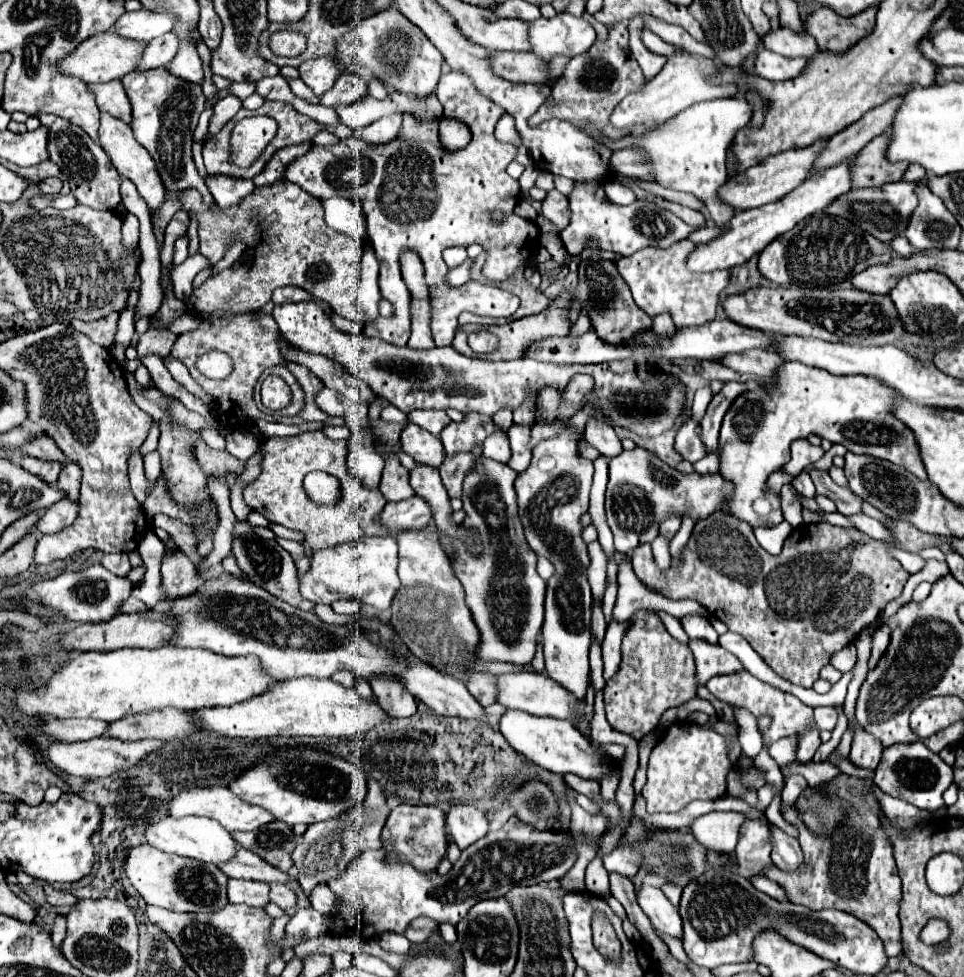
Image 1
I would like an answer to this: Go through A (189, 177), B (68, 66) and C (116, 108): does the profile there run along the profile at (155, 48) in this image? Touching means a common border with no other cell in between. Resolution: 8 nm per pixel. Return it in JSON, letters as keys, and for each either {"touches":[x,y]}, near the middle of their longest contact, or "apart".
{"A":{"touches":[150,69]},"B":{"touches":[141,56]},"C":"apart"}

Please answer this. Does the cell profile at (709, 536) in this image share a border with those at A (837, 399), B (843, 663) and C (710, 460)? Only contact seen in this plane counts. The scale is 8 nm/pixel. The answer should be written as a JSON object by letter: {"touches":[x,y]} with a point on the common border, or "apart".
{"A":{"touches":[738,518]},"B":{"touches":[839,650]},"C":"apart"}

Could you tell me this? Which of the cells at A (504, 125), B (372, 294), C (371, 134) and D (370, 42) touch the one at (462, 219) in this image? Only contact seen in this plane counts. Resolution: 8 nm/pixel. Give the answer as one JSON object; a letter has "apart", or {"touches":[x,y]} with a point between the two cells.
{"A":{"touches":[498,138]},"B":{"touches":[378,267]},"C":{"touches":[382,144]},"D":{"touches":[438,81]}}

